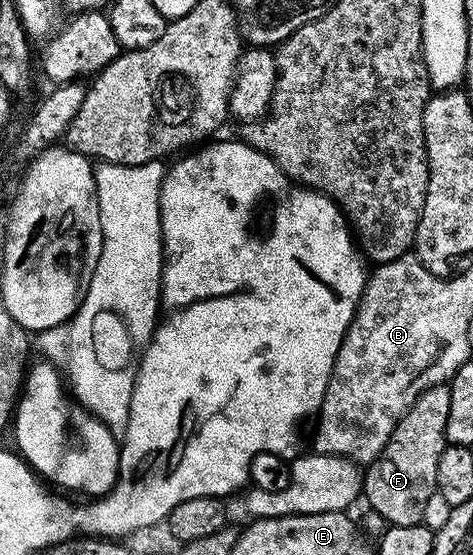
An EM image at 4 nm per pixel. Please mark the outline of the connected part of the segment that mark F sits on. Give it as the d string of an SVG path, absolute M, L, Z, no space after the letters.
M445 383L432 385L416 397L412 409L392 429L382 452L365 468L362 476L362 495L370 502L369 510L379 515L383 524L416 525L423 522L426 502L435 498L436 469L440 465L440 453L448 446L446 430L448 413L452 406L452 393Z

